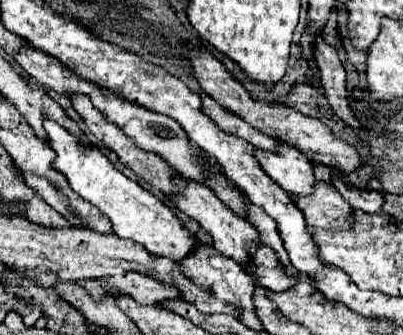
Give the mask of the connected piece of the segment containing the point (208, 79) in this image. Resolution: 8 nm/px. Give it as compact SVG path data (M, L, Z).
M195 49L195 51L189 53L189 57L193 61L193 75L197 77L197 81L205 89L205 93L209 93L221 107L225 107L231 113L239 115L241 119L245 119L249 125L253 125L261 133L265 133L269 137L279 137L279 139L287 141L289 145L293 145L301 153L305 153L311 161L333 165L333 167L339 167L343 171L353 171L353 169L357 169L361 165L361 159L359 159L357 151L351 145L347 145L341 139L337 139L331 133L331 129L325 123L321 123L319 119L311 119L311 117L299 113L297 109L293 109L289 105L265 103L265 101L253 99L251 93L209 51L203 51L201 53L201 51Z

